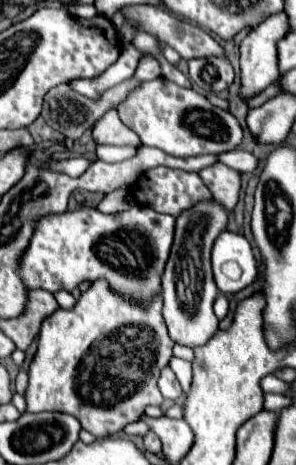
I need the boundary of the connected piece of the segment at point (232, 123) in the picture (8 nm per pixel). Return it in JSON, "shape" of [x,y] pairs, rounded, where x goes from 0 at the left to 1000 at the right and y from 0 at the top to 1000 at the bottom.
{"shape":[[[557,168],[483,176],[476,194],[456,194],[402,232],[402,254],[443,275],[490,314],[537,318],[578,335],[639,340],[672,331],[753,331],[801,318],[821,301],[821,275],[807,258],[733,228],[720,228],[686,202],[652,189],[605,189]]]}

